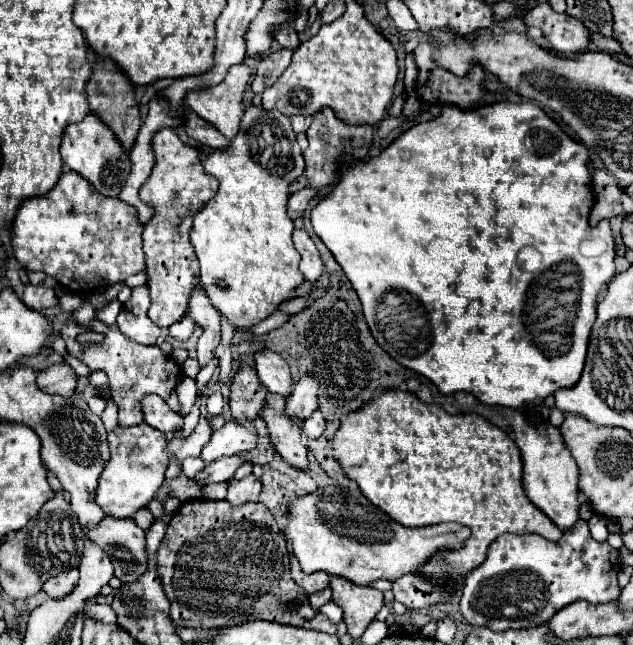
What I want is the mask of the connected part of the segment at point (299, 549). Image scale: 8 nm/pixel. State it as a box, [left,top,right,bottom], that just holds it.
[285,494,471,584]

